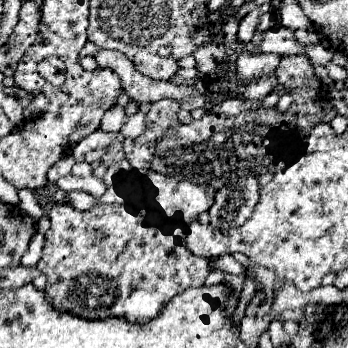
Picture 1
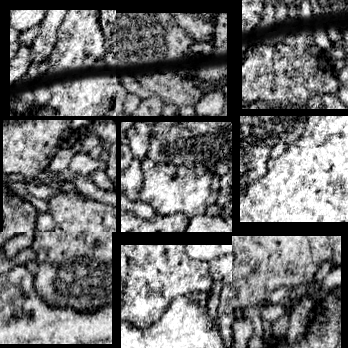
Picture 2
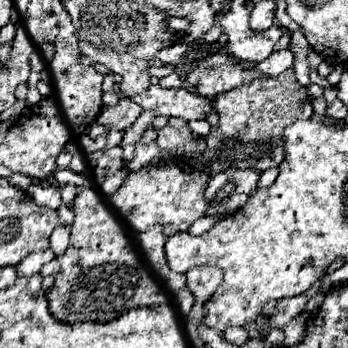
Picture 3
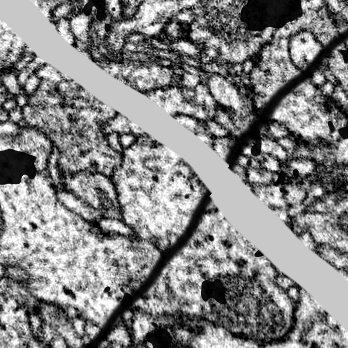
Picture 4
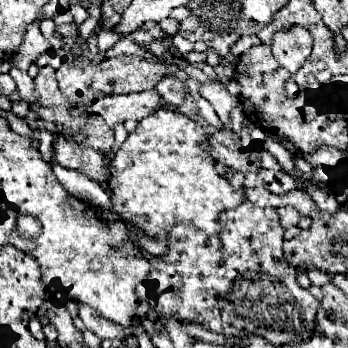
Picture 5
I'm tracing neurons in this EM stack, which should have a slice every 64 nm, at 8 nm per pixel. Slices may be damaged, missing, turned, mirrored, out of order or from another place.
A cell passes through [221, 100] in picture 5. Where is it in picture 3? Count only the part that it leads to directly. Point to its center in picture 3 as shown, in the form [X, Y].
[94, 12]

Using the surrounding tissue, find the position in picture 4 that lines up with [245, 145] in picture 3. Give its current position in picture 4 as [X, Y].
[85, 154]

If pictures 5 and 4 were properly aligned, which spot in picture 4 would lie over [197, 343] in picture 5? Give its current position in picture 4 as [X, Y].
[180, 342]

